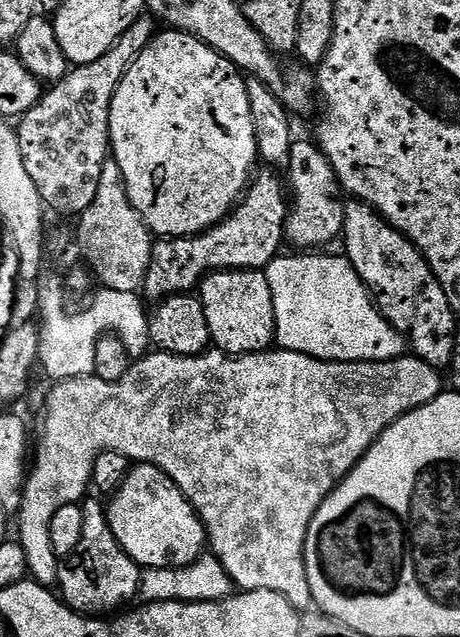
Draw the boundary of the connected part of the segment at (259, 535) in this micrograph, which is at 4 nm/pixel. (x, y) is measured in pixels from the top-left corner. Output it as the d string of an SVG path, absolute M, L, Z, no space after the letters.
M214 348L205 354L198 354L195 358L150 352L131 365L122 382L100 380L96 376L59 381L54 386L55 390L46 398L46 419L42 422L38 451L35 454L33 451L32 465L28 470L26 484L22 487L22 507L16 515L16 521L18 521L16 541L24 548L24 556L28 556L29 577L47 588L57 583L60 560L52 548L52 520L56 517L57 510L64 508L64 504L81 503L87 497L86 489L88 491L91 489L94 465L99 456L109 450L119 450L121 454L130 458L131 463L151 462L156 468L164 471L184 492L184 496L194 505L195 512L201 516L203 524L206 525L208 546L213 557L220 560L220 564L228 572L231 583L239 591L280 592L280 596L287 598L295 610L305 612L312 606L306 571L306 537L315 512L322 507L324 499L354 471L361 458L374 447L375 440L397 418L411 414L416 408L428 404L433 398L443 393L444 378L443 375L441 378L438 374L441 373L435 367L413 356L394 358L391 362L325 362L295 350L281 348L271 348L260 354L239 354L237 356L223 354L221 350Z

